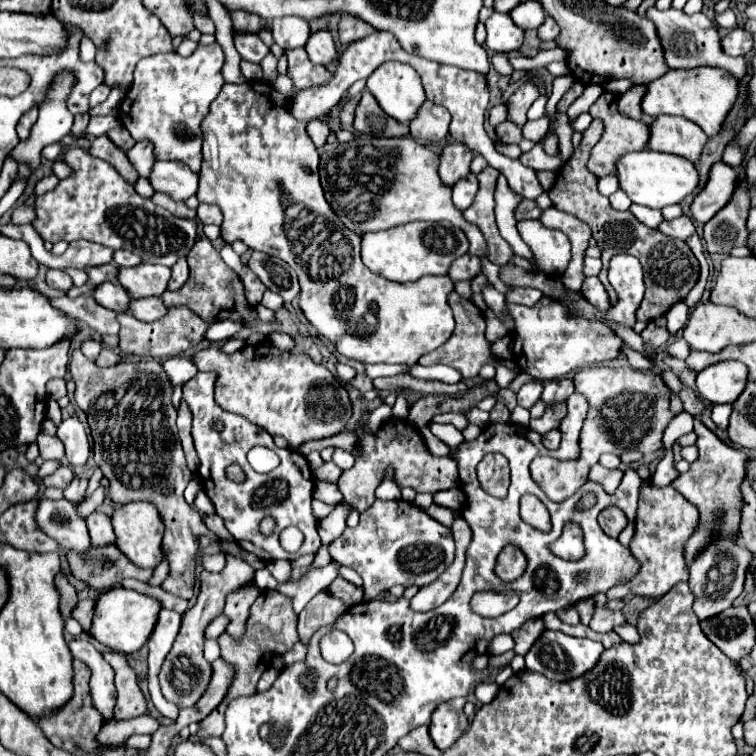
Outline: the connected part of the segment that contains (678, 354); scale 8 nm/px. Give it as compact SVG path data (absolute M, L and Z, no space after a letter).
M678 337L678 339L674 339L672 343L666 345L666 353L670 357L676 357L676 359L686 359L688 353L690 353L690 347L688 347L688 343L682 337Z

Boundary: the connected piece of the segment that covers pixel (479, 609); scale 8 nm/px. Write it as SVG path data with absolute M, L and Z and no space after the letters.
M478 591L472 601L470 607L474 613L482 615L482 617L498 617L502 613L506 613L508 609L512 609L518 603L518 595L514 593L494 593L494 591Z

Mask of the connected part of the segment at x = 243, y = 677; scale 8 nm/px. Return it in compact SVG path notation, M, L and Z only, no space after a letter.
M262 591L256 603L252 605L252 615L248 619L248 639L244 639L244 643L236 643L232 637L228 637L226 633L220 635L218 645L220 645L220 657L234 667L234 677L230 683L230 689L226 693L226 697L222 699L222 703L202 721L202 731L198 735L190 735L192 741L204 739L204 737L220 737L224 731L224 711L226 711L226 703L242 697L242 695L250 695L256 693L256 683L260 679L260 675L270 667L270 661L274 655L278 653L286 653L288 649L292 649L292 645L298 641L298 615L292 609L292 601L282 595L280 591Z

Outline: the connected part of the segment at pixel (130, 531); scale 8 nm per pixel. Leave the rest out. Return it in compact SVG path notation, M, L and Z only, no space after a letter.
M136 501L118 507L112 515L112 527L116 533L116 547L128 557L128 561L132 561L138 567L150 567L150 569L154 569L160 563L162 559L160 543L162 543L164 525L160 523L160 515L156 507L152 507L152 503Z

